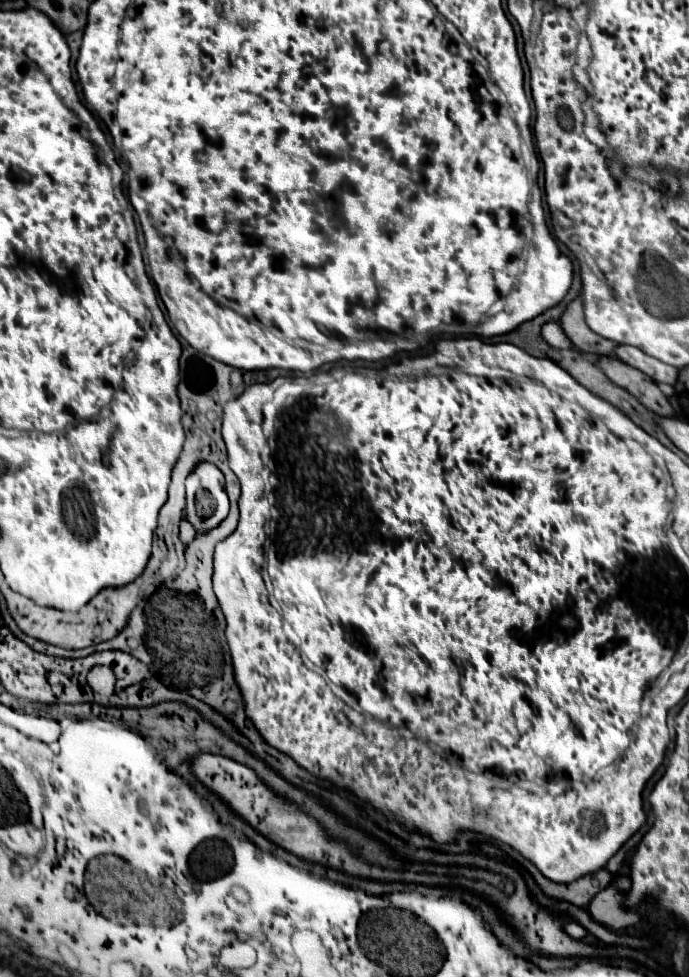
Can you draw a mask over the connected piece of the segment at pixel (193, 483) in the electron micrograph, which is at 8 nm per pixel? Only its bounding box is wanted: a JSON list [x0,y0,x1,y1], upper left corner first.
[186,462,228,532]

